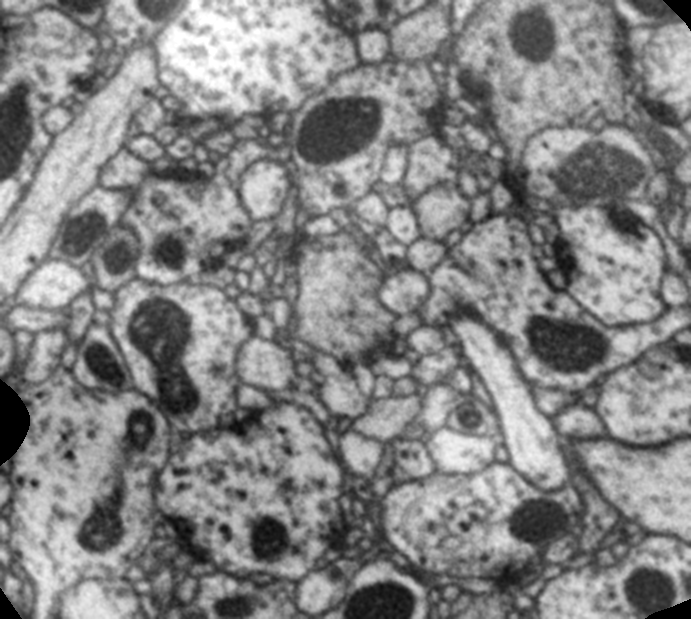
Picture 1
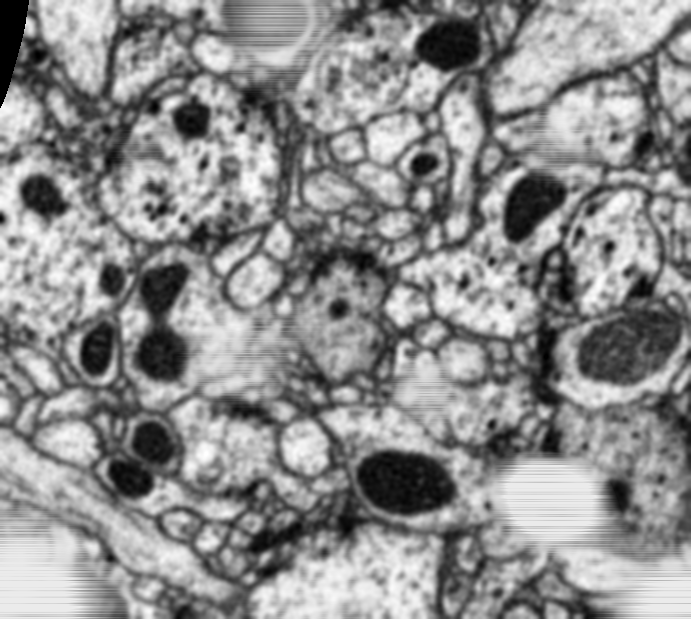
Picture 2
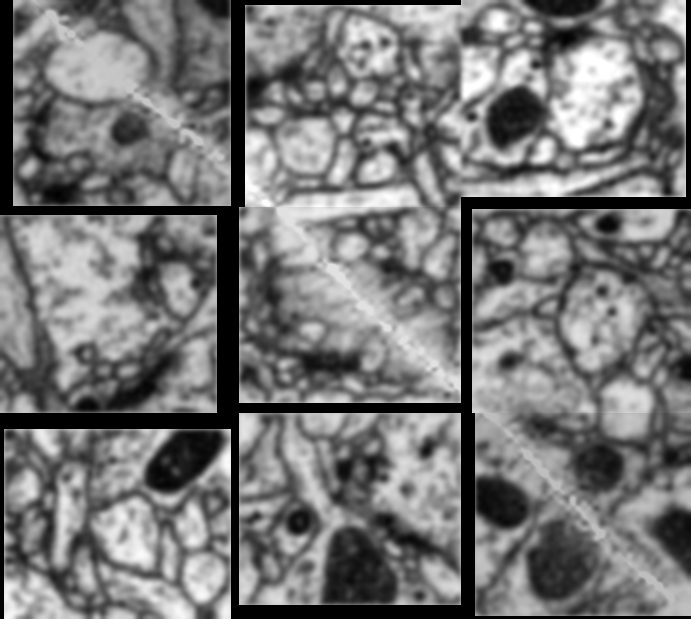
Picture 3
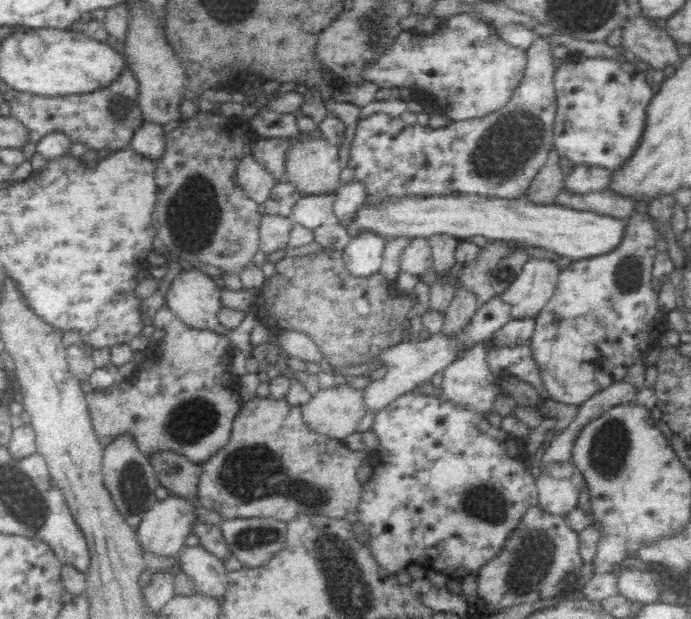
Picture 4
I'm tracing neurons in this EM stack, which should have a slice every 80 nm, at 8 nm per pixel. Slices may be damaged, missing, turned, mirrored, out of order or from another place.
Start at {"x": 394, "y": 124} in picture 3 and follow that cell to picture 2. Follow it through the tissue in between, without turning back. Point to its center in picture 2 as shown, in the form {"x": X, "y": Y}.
{"x": 486, "y": 284}

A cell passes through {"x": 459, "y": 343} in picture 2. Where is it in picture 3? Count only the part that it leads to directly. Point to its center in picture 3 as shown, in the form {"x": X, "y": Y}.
{"x": 307, "y": 145}

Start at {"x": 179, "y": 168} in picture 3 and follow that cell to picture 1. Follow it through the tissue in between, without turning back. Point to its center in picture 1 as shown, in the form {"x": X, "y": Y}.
{"x": 372, "y": 45}

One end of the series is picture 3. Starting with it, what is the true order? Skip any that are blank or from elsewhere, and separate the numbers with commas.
3, 4, 1, 2

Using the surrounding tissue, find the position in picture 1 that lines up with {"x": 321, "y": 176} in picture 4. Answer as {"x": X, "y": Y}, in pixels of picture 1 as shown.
{"x": 441, "y": 213}

